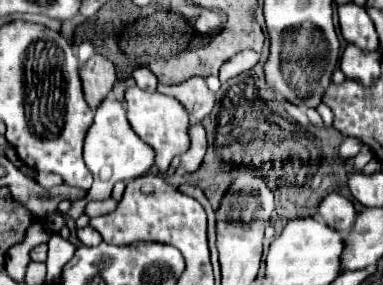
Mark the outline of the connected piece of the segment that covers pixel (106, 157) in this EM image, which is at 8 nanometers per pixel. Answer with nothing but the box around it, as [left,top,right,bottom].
[83,97,153,201]

